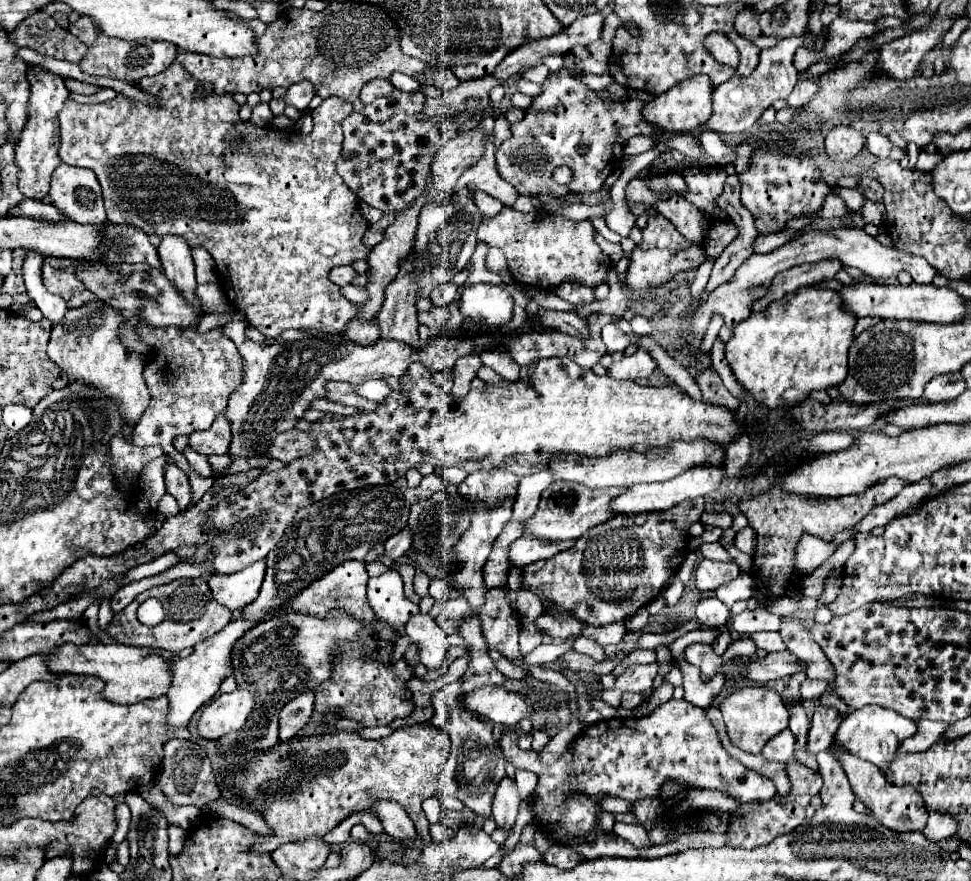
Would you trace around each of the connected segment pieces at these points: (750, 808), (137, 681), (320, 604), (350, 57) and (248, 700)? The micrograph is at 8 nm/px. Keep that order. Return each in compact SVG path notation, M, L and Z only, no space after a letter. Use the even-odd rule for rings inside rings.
M797 763L793 769L785 767L785 771L787 771L787 777L789 777L793 789L787 795L775 795L769 801L755 801L755 803L745 803L745 805L737 807L737 811L733 811L731 819L729 819L727 845L745 847L745 849L769 845L775 837L797 829L805 821L805 809L807 809L811 797L821 791L821 785L823 785L821 775L809 771L807 767L801 767Z
M65 643L49 655L47 665L53 673L79 673L79 675L95 675L103 679L105 681L103 697L121 705L131 705L145 699L161 697L167 693L171 685L171 667L169 667L171 659L165 659L141 647L103 645L103 643L97 645Z
M345 561L343 565L337 565L333 571L325 573L325 577L319 577L317 581L313 581L307 589L301 589L295 597L291 597L285 603L285 609L273 613L273 615L285 615L289 611L293 613L305 613L305 615L315 615L325 619L329 615L329 611L333 609L343 609L349 617L359 617L365 623L371 623L375 619L375 611L369 607L367 603L367 569L363 561Z
M329 3L321 13L289 9L257 37L259 53L253 57L207 57L199 53L177 55L177 61L195 77L213 85L213 93L259 93L263 89L289 87L293 81L311 81L317 95L343 97L355 103L365 83L401 71L407 75L429 71L423 61L405 55L397 41L397 27L381 9L365 3Z
M245 689L219 695L203 709L199 717L199 725L197 725L199 737L215 741L231 731L241 729L249 711L253 709L253 701L255 695Z

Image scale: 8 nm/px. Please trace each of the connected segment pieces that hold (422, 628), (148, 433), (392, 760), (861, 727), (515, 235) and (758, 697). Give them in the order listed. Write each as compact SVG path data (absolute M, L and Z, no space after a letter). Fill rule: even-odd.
M417 613L411 617L405 623L405 633L419 645L419 657L427 669L439 669L445 663L447 635L439 629L431 615Z
M199 319L195 325L189 325L189 327L167 327L167 329L165 327L149 327L145 321L137 323L137 333L139 333L141 341L145 341L153 349L155 356L146 363L145 373L143 373L147 387L151 391L151 403L145 409L145 413L141 415L141 419L137 421L135 431L133 431L133 445L139 445L139 447L161 445L163 451L167 455L171 455L173 461L176 461L177 467L189 475L191 485L193 485L193 505L203 497L203 493L213 485L215 479L201 479L195 473L191 473L191 467L189 467L185 456L173 447L173 439L177 435L189 435L193 431L209 429L213 425L215 417L225 411L229 391L233 391L241 383L241 373L243 373L241 355L237 353L233 341L223 335L221 327L215 327L209 333L197 333L197 325L199 325Z
M427 723L395 729L377 741L345 731L325 733L275 745L257 761L241 765L229 783L235 785L247 807L261 813L273 829L273 835L261 837L261 843L255 845L257 853L273 853L289 841L323 837L353 813L373 813L373 803L381 799L399 803L415 823L423 843L429 845L433 837L421 803L439 791L439 775L449 749L449 733Z
M865 705L865 709L855 709L843 719L843 723L835 735L833 745L837 743L839 747L849 751L851 755L857 755L859 759L873 763L879 769L885 769L893 761L899 745L905 739L913 737L915 733L917 733L915 721L909 721L907 717L901 717L899 713L893 713L893 709L881 709L877 705Z
M503 207L499 215L491 219L483 219L477 239L481 243L487 243L489 247L499 247L509 263L509 271L513 279L521 285L531 285L531 287L557 287L565 277L575 277L581 285L587 287L597 287L597 283L607 281L607 271L611 267L611 259L601 251L601 247L595 243L595 227L591 221L571 221L565 217L557 217L547 211L533 211L529 215L521 215L513 211L511 207Z
M741 687L735 689L733 693L729 693L721 705L719 705L721 713L723 713L723 721L725 721L725 729L727 735L731 739L731 743L747 753L761 753L761 749L765 747L765 743L775 737L777 733L781 733L783 729L787 729L787 721L789 721L789 713L781 701L781 695L773 689L765 689L765 687Z

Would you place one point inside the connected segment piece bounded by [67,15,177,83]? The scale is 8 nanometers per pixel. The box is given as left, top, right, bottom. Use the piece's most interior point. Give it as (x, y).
(129, 61)

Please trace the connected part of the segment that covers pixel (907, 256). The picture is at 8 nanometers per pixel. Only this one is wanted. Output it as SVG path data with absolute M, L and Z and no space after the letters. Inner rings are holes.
M839 227L839 229L823 229L823 231L809 229L809 231L799 233L789 243L781 245L779 249L775 249L767 255L753 253L749 259L745 259L729 283L717 287L713 293L707 295L705 301L699 303L699 309L693 311L693 319L691 319L689 327L701 339L707 331L707 325L709 325L709 319L713 313L721 313L725 319L725 325L733 327L735 323L739 323L751 315L751 303L755 299L761 299L767 295L767 289L777 273L791 269L791 267L797 267L797 265L803 265L803 263L817 263L823 259L839 259L841 265L845 265L845 267L857 267L871 277L883 277L883 279L895 277L897 273L907 271L911 275L913 283L933 283L935 275L939 275L925 261L925 257L899 251L897 247L885 247L875 237L867 235L863 229L857 229L857 227L855 229Z

